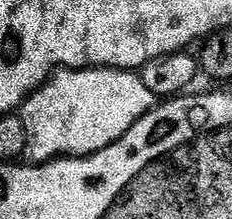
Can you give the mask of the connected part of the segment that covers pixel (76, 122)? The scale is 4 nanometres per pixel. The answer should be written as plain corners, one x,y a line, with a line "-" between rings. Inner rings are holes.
62,69
55,72
22,104
20,116
24,123
25,160
32,165
42,165
60,157
91,157
96,151
104,151
104,147
116,143
116,139
151,113
155,104
155,95
144,87
141,76
128,69

